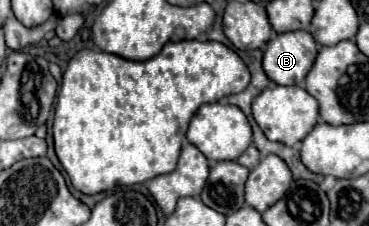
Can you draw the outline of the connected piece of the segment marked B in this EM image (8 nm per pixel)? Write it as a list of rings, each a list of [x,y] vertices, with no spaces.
[[[284,32],[268,42],[262,66],[268,78],[280,86],[304,86],[316,54],[316,42],[310,32]]]

